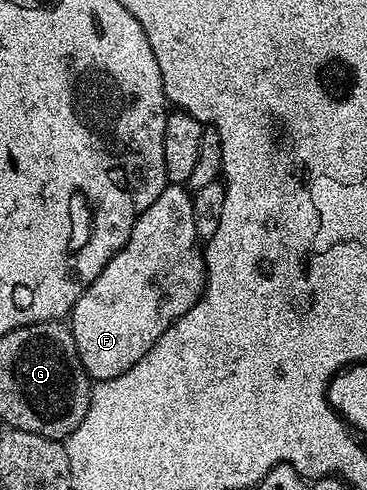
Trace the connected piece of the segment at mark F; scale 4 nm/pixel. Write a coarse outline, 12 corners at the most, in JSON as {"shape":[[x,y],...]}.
{"shape":[[166,185],[67,325],[90,379],[139,364],[204,291]]}

